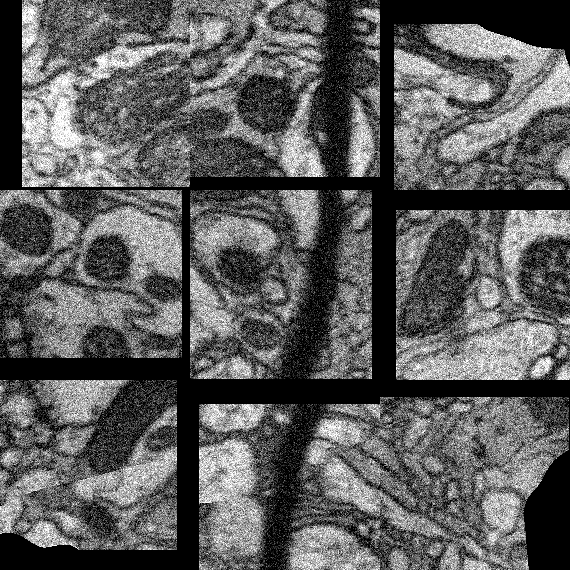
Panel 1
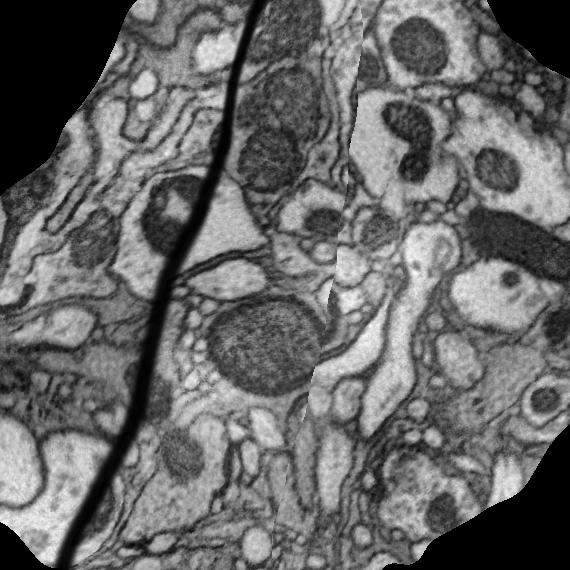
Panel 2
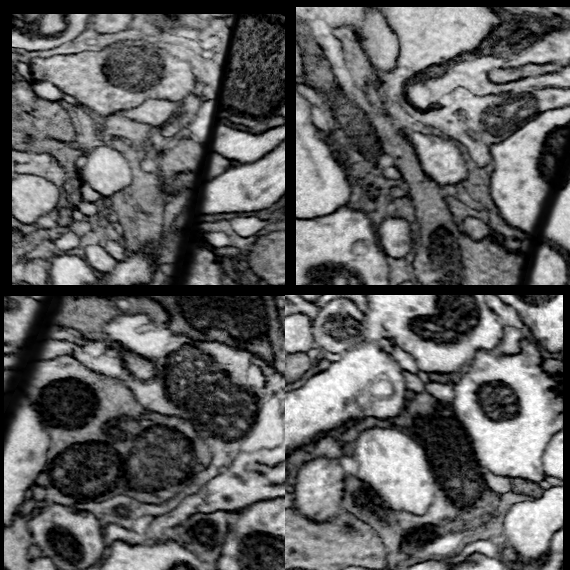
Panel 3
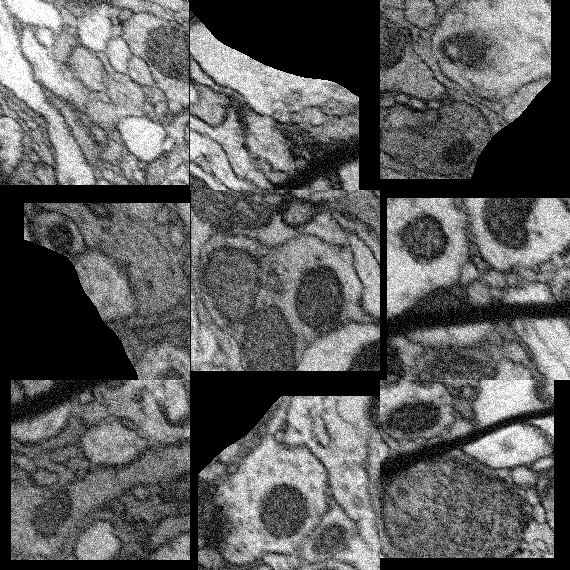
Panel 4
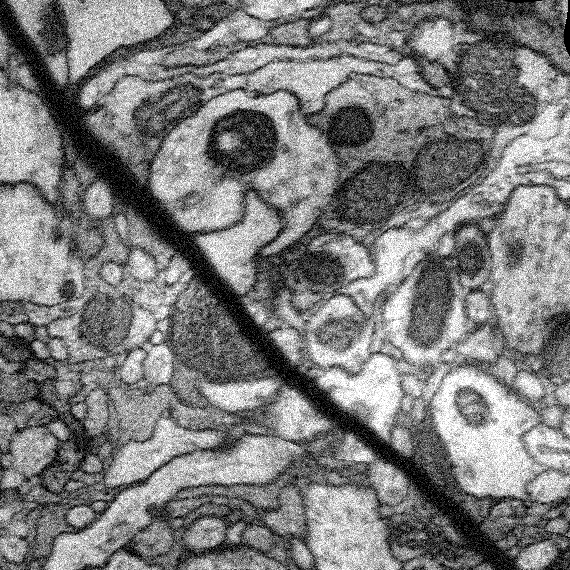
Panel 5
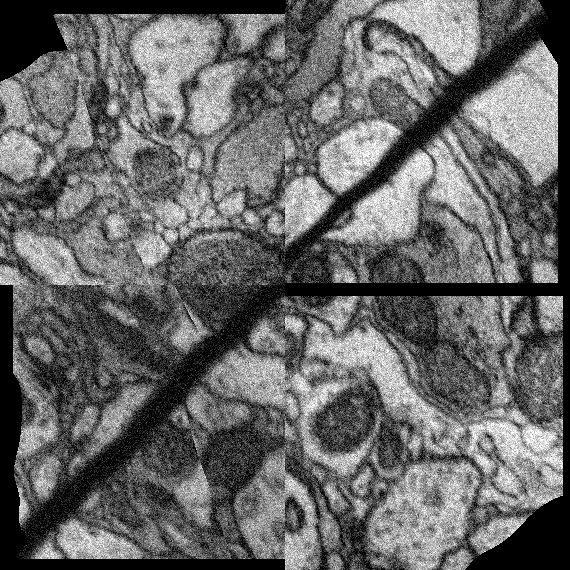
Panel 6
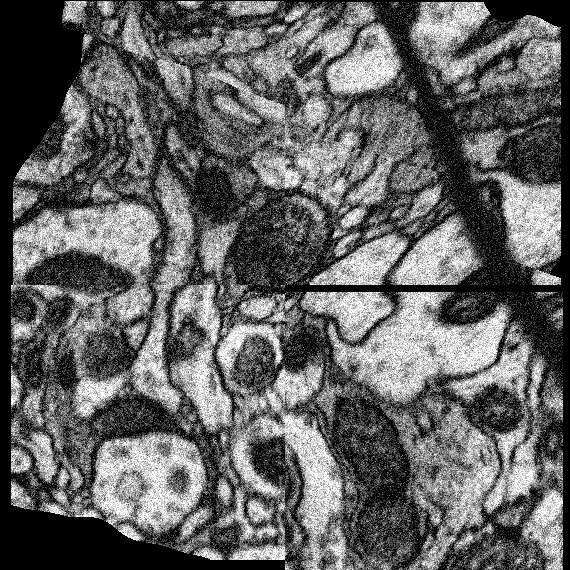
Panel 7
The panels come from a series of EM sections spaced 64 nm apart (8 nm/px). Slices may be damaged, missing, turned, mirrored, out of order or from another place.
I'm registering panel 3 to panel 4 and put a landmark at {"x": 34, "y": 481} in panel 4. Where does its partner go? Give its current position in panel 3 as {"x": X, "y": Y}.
{"x": 476, "y": 238}

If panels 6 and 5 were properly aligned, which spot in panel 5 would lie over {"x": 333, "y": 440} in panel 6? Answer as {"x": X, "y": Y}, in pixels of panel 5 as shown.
{"x": 435, "y": 321}

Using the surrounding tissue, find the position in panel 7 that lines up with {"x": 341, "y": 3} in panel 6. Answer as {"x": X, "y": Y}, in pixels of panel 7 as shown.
{"x": 482, "y": 135}

